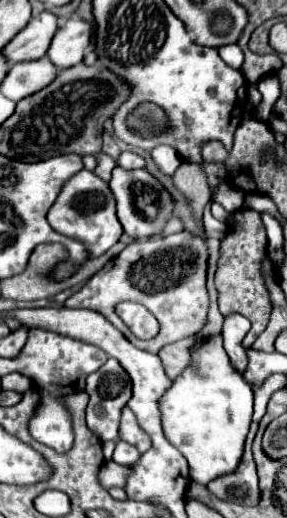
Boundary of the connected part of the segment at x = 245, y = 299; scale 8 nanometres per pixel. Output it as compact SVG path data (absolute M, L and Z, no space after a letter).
M243 208L237 210L235 226L229 228L225 240L221 242L221 260L215 276L215 286L219 290L221 314L223 316L241 314L251 322L251 330L247 332L242 342L245 348L251 348L255 338L265 330L265 324L269 322L271 314L269 290L261 274L261 262L265 260L265 256L267 256L267 234L261 216L253 210L243 210Z

